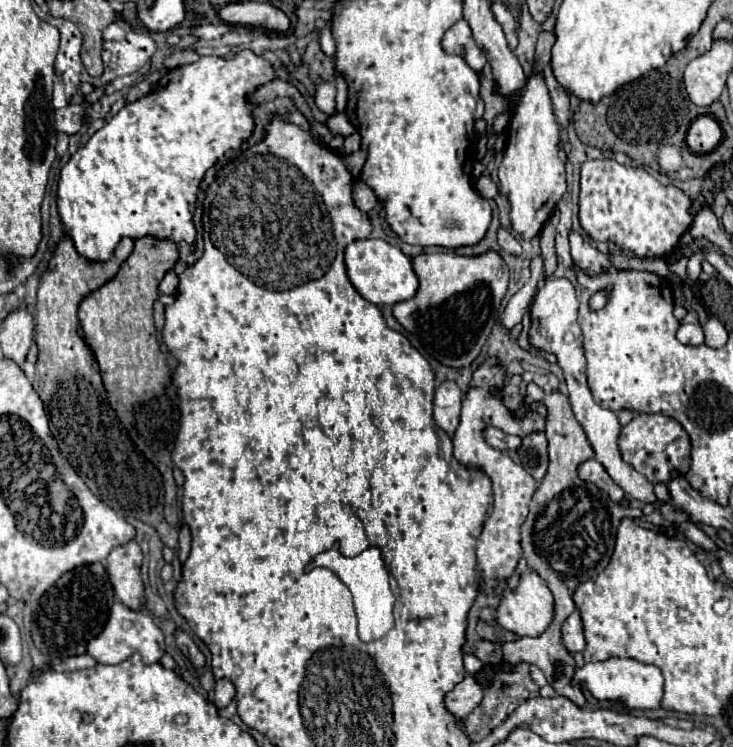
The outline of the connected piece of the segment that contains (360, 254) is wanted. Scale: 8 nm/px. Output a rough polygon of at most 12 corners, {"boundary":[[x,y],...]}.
{"boundary":[[384,239],[346,247],[356,291],[374,305],[412,299],[410,257]]}

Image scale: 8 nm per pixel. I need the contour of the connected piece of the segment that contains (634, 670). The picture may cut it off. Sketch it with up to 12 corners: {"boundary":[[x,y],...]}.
{"boundary":[[634,659],[586,663],[574,681],[596,699],[656,709],[658,667]]}

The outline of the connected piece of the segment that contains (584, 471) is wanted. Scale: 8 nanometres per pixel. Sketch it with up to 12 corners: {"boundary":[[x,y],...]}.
{"boundary":[[596,459],[580,463],[578,477],[596,483],[612,501],[620,501],[624,491],[612,481],[604,465]]}

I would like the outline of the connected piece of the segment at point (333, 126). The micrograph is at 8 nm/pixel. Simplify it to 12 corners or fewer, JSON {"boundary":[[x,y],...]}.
{"boundary":[[336,113],[328,117],[332,135],[348,137],[356,127],[346,115]]}

